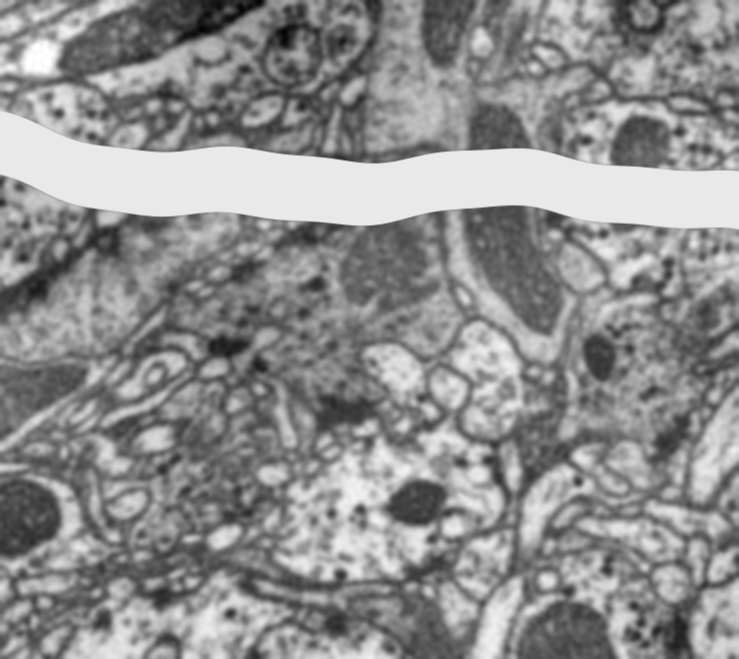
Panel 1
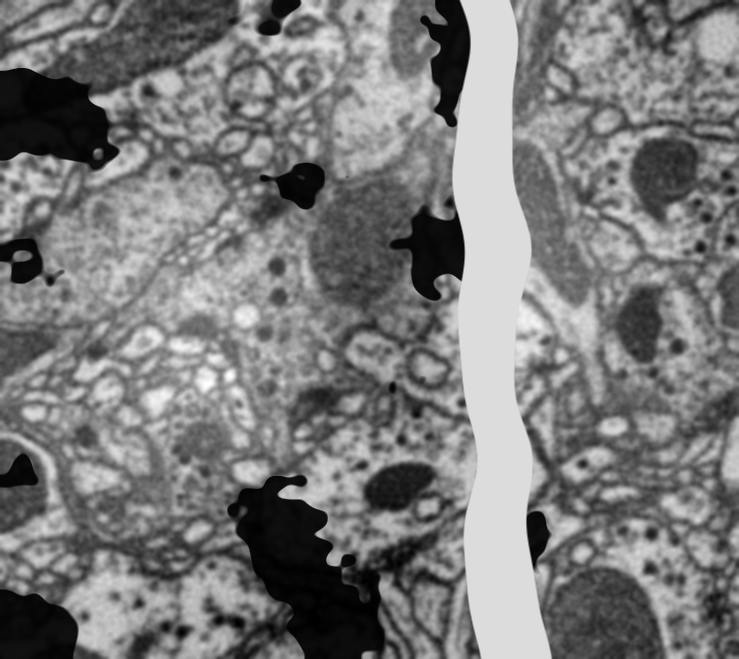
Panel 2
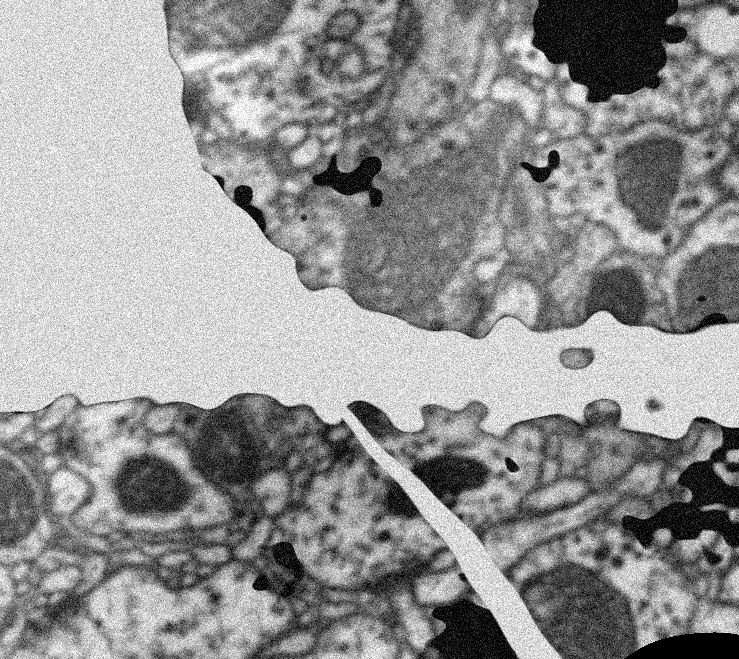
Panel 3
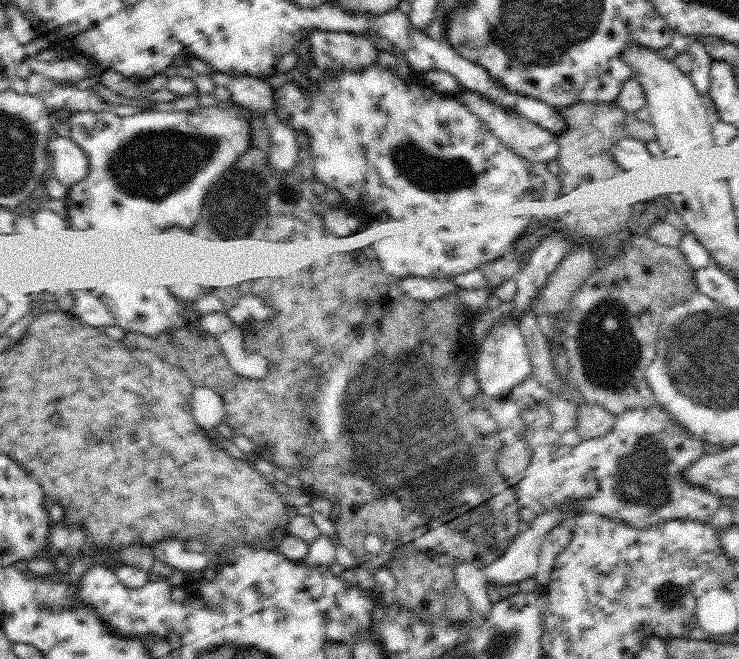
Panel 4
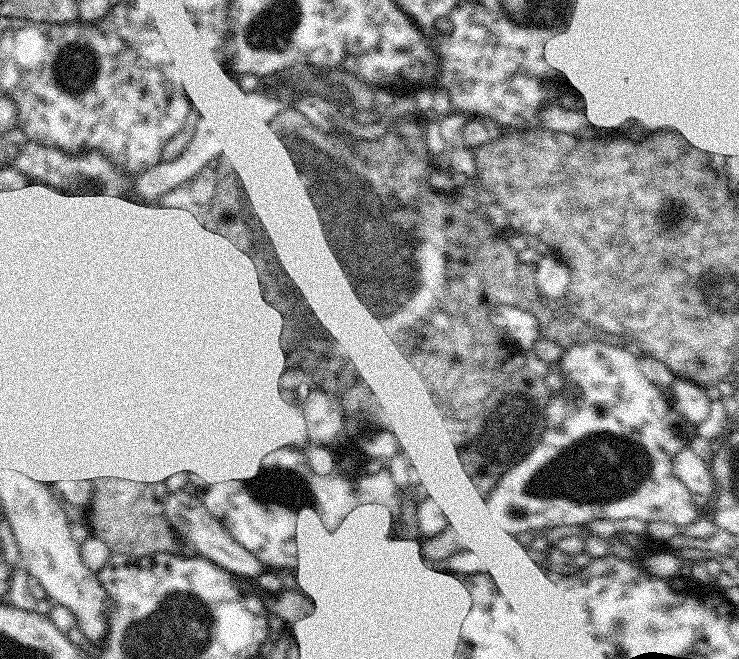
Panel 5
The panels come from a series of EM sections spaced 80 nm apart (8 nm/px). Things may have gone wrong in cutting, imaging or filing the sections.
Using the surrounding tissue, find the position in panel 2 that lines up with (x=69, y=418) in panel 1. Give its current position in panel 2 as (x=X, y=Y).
(x=56, y=375)

